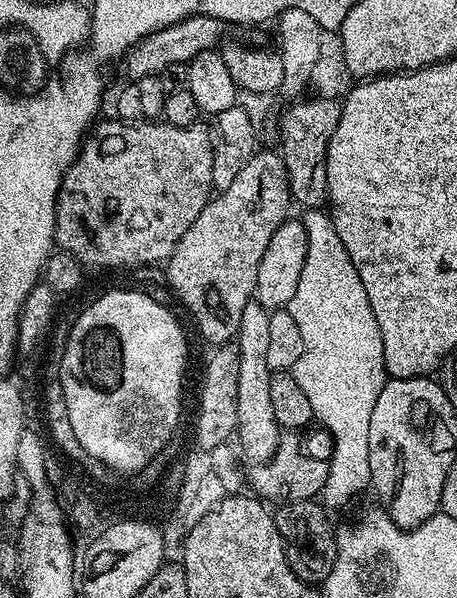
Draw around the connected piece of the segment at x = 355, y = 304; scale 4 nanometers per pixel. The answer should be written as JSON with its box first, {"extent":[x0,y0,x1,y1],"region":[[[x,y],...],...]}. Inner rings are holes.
{"extent":[286,208,389,511],"region":[[[322,208],[308,209],[302,214],[301,220],[308,239],[308,254],[305,256],[297,291],[286,305],[287,312],[293,315],[301,331],[303,344],[301,359],[297,359],[293,372],[301,391],[305,391],[305,396],[309,398],[315,421],[323,424],[335,440],[335,450],[327,461],[329,479],[325,479],[321,501],[328,510],[336,511],[342,505],[349,504],[363,488],[371,485],[369,418],[373,415],[377,395],[381,395],[381,387],[389,378],[383,358],[381,331],[377,327],[369,295],[365,295],[365,283],[361,283],[361,275],[357,275],[357,267],[353,267],[353,259],[349,259],[349,251],[345,251],[345,243],[341,243],[341,235],[337,235],[337,227],[331,222],[330,212]]]}

